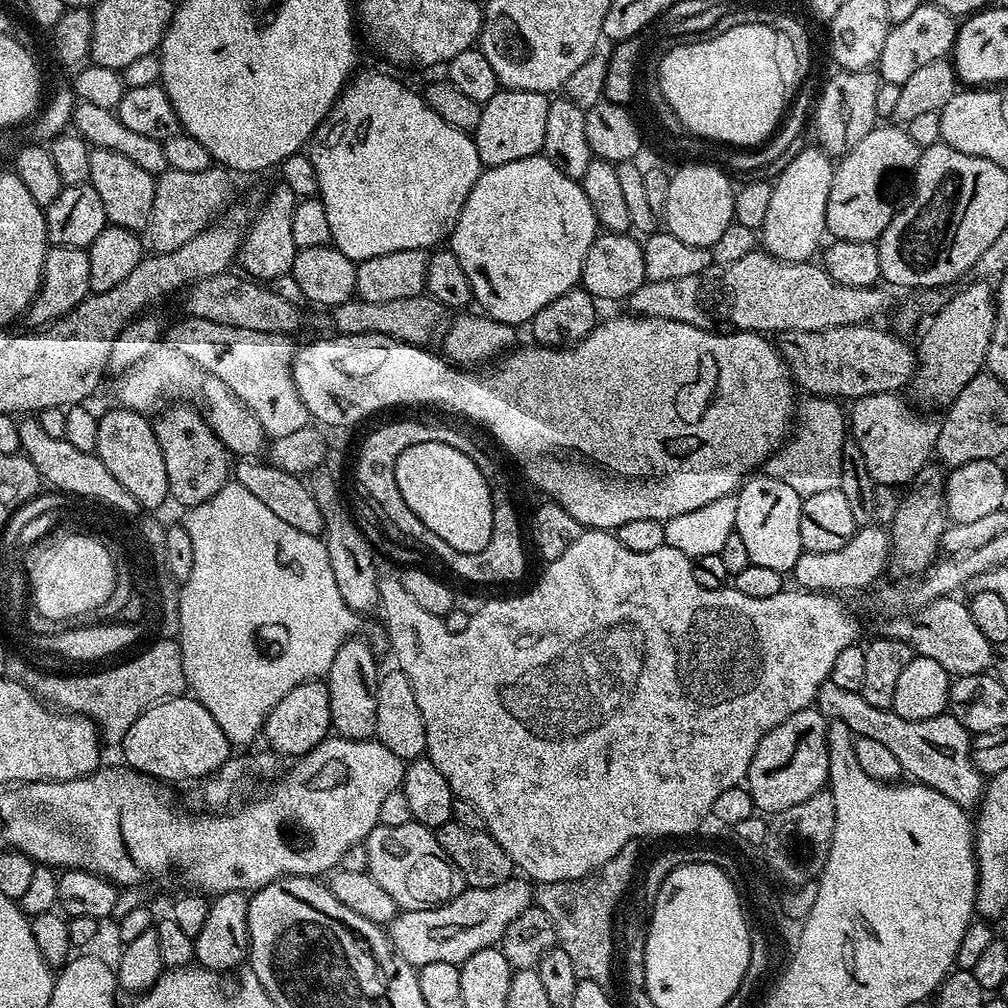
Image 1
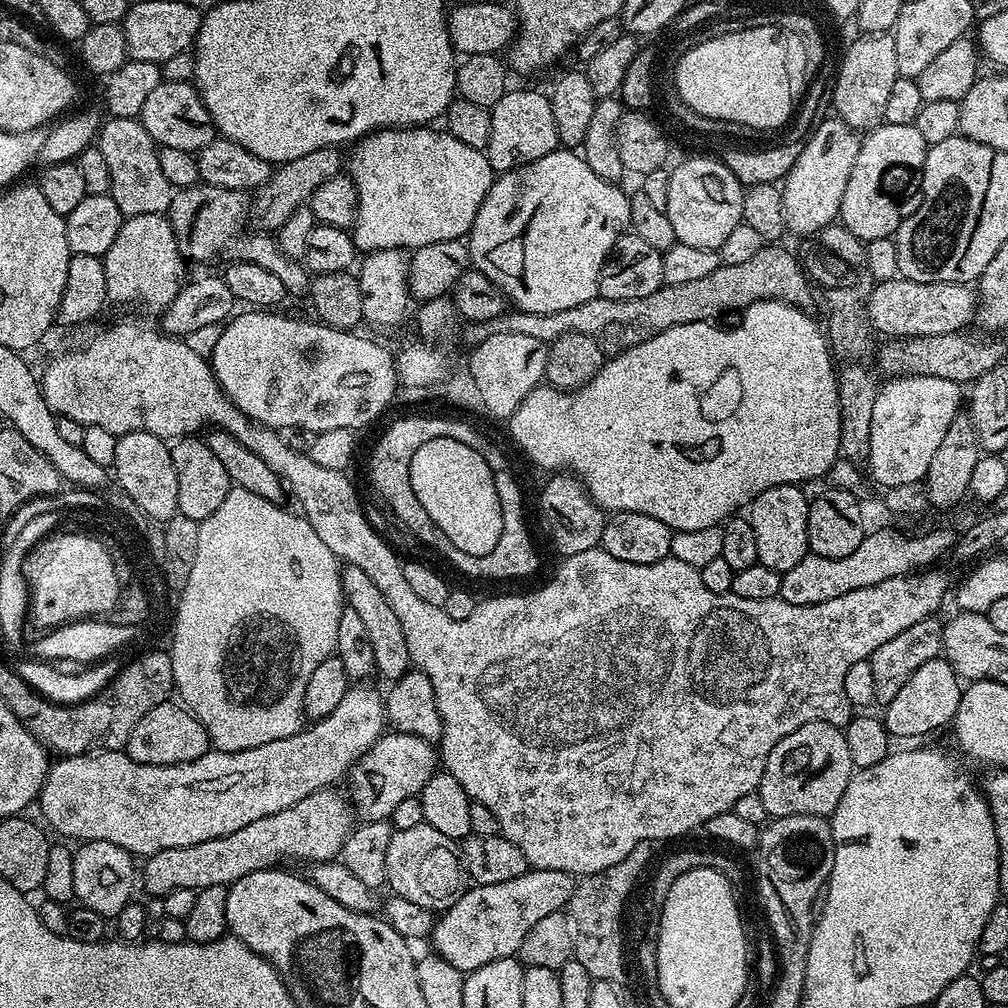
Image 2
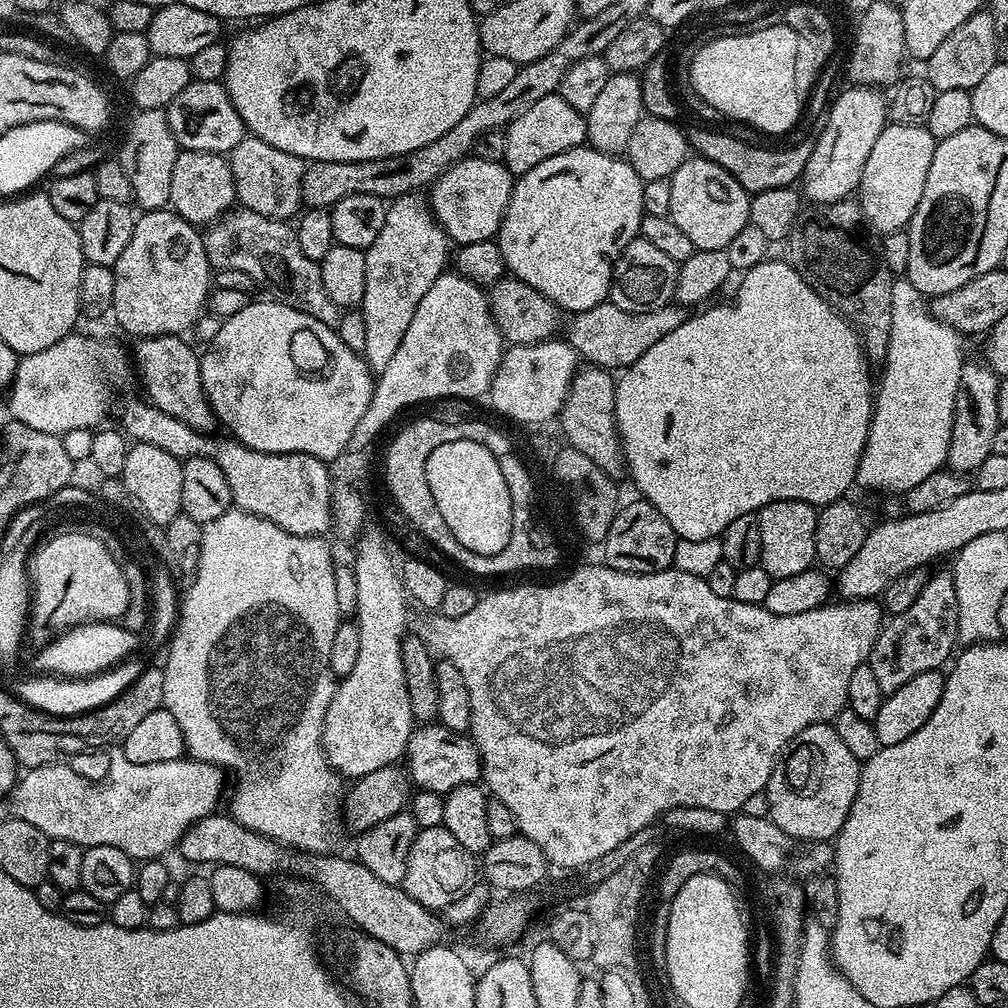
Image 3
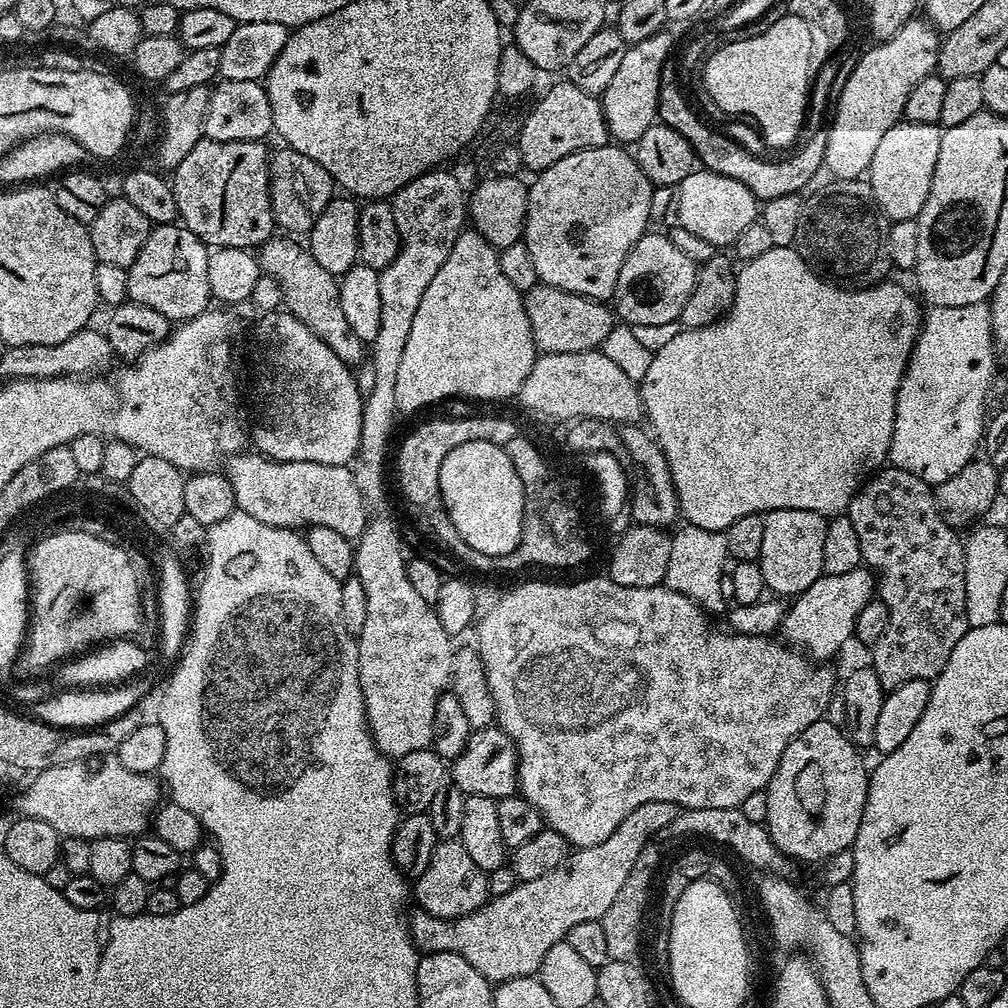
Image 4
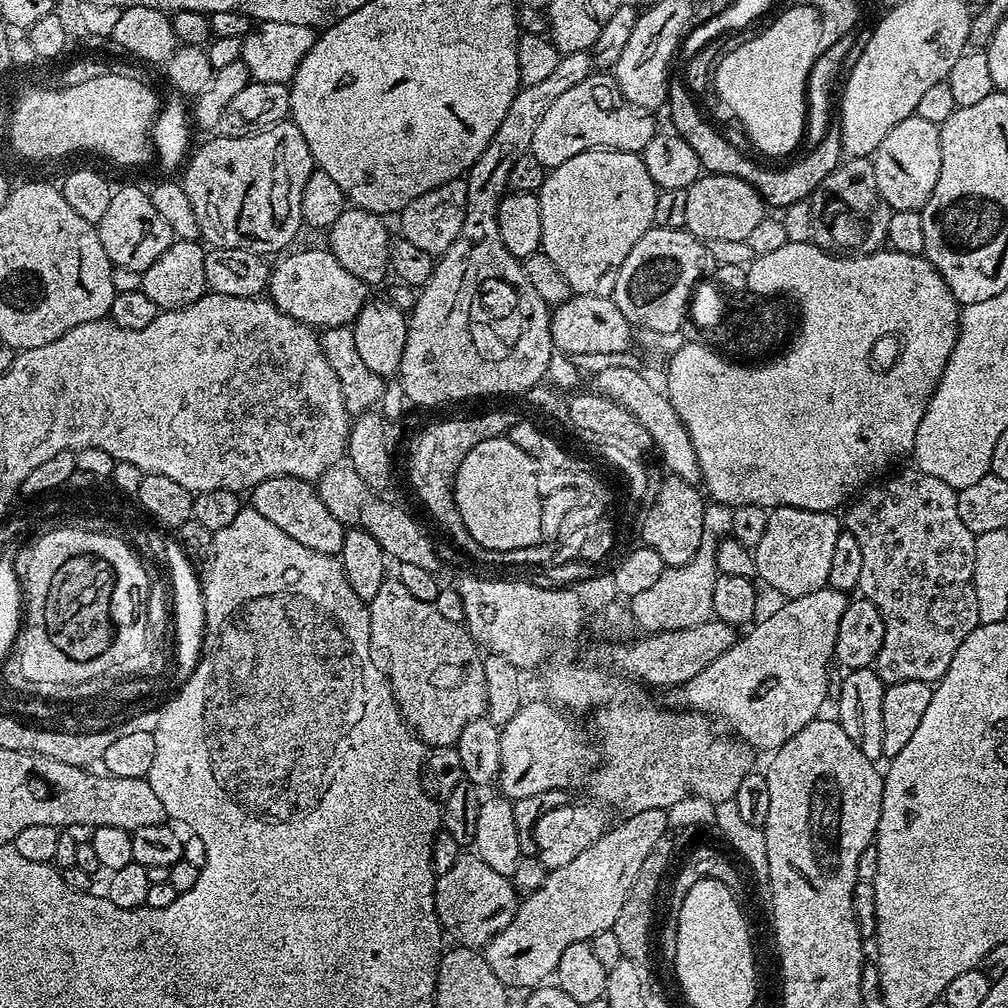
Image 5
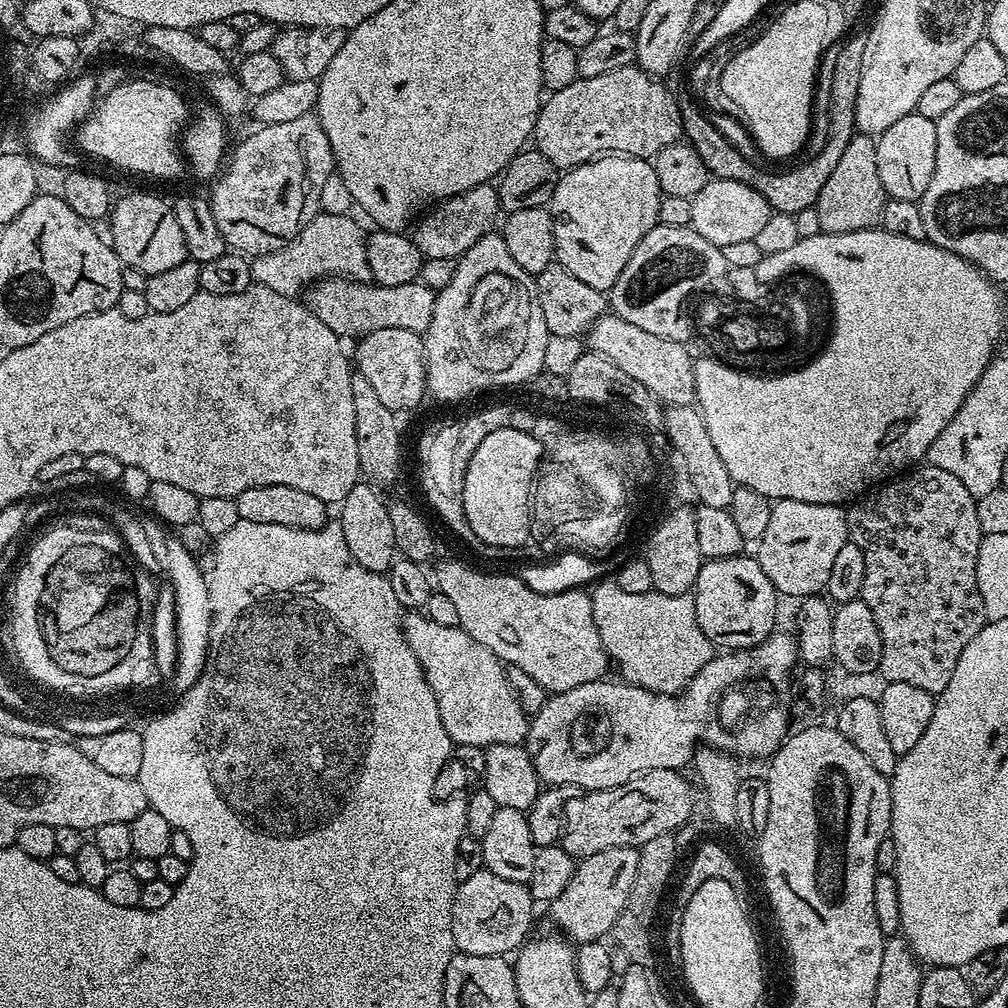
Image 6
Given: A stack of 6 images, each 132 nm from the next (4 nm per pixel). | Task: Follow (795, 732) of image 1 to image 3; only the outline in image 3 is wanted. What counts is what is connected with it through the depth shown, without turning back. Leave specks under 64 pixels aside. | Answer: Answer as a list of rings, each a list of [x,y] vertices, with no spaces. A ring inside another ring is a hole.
[[[831,723],[827,724],[811,724],[806,730],[802,730],[795,738],[788,743],[780,752],[780,758],[776,761],[774,770],[768,779],[766,795],[768,797],[768,816],[777,824],[782,831],[792,837],[796,842],[832,842],[835,841],[837,834],[842,830],[842,826],[846,822],[846,818],[850,814],[850,806],[854,806],[854,798],[858,794],[858,786],[860,785],[861,761],[856,760],[853,754],[850,754],[849,747],[842,742],[836,733],[835,727]]]

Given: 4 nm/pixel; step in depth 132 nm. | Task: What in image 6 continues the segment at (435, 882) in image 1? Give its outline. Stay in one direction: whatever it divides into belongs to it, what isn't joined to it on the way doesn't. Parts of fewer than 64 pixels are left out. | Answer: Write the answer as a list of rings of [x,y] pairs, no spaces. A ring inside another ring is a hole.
[[[481,870],[457,884],[452,907],[452,929],[457,953],[507,957],[529,939],[534,901],[527,884],[498,878],[498,874]]]

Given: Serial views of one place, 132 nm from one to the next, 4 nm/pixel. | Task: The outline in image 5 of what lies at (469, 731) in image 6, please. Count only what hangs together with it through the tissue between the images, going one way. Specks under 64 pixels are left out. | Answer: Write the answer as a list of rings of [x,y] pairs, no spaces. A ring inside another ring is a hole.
[[[398,578],[384,579],[378,594],[374,594],[368,604],[368,613],[372,646],[381,657],[384,655],[388,659],[386,675],[396,695],[396,705],[400,707],[402,718],[429,749],[453,747],[466,722],[481,719],[488,707],[484,662],[476,641],[463,623],[455,624],[450,622],[450,618],[442,618],[435,604],[414,598],[414,594],[410,594],[410,590],[406,590]]]

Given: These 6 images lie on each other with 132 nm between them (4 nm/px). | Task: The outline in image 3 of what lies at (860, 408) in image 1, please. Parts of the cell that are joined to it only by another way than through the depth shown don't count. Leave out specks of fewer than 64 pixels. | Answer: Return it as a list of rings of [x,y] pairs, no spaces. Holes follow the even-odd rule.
[[[893,279],[888,356],[882,365],[884,377],[881,380],[879,377],[878,387],[874,392],[868,441],[856,471],[856,484],[859,487],[873,488],[876,492],[903,494],[947,465],[958,382],[966,363],[964,340],[965,337],[957,328],[951,328],[949,324],[932,315],[926,307],[925,297],[918,290],[914,290],[908,279]]]

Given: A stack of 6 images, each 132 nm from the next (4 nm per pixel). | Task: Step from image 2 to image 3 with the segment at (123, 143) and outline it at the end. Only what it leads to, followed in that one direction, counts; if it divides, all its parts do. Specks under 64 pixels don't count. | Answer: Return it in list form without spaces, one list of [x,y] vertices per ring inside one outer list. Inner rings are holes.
[[[163,108],[154,110],[140,110],[135,113],[132,125],[128,128],[128,141],[124,144],[124,152],[128,157],[123,157],[122,163],[126,174],[130,178],[133,201],[144,210],[154,208],[168,208],[172,199],[172,179],[174,178],[174,162],[181,152],[181,147],[176,143],[174,134],[168,129],[168,114]]]

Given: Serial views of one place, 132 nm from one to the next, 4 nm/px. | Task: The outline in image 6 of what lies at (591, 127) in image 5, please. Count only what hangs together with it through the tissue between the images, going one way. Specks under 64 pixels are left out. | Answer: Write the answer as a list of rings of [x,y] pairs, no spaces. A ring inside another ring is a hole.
[[[635,63],[622,66],[622,70],[610,70],[610,74],[598,74],[598,78],[575,80],[570,86],[551,93],[541,103],[534,133],[535,151],[550,158],[550,162],[561,170],[577,168],[605,154],[656,157],[666,146],[677,143],[684,135],[680,101],[668,93],[664,83],[663,79],[643,72]]]

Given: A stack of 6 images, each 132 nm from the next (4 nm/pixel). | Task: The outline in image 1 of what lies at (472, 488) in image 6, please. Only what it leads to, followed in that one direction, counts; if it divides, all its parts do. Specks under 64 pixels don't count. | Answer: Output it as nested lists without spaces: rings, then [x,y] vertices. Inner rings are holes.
[[[421,442],[401,452],[394,478],[406,506],[422,518],[426,530],[434,530],[446,546],[462,552],[480,551],[490,542],[494,496],[486,490],[482,472],[462,450],[443,442]]]

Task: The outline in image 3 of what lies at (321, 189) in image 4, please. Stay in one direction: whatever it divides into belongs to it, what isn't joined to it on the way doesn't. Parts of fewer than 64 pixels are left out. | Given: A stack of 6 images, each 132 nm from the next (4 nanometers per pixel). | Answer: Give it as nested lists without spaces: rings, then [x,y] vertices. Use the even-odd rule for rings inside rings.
[[[248,134],[232,149],[230,163],[236,199],[241,207],[285,222],[299,213],[303,205],[304,172],[307,168],[304,160]]]

